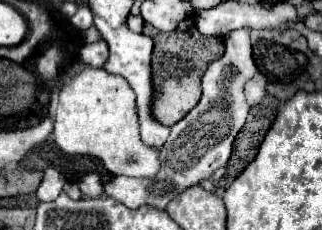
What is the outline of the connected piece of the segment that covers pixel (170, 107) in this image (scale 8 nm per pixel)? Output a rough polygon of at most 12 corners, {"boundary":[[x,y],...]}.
{"boundary":[[193,18],[171,34],[145,24],[153,50],[155,118],[173,126],[201,100],[223,54]]}

